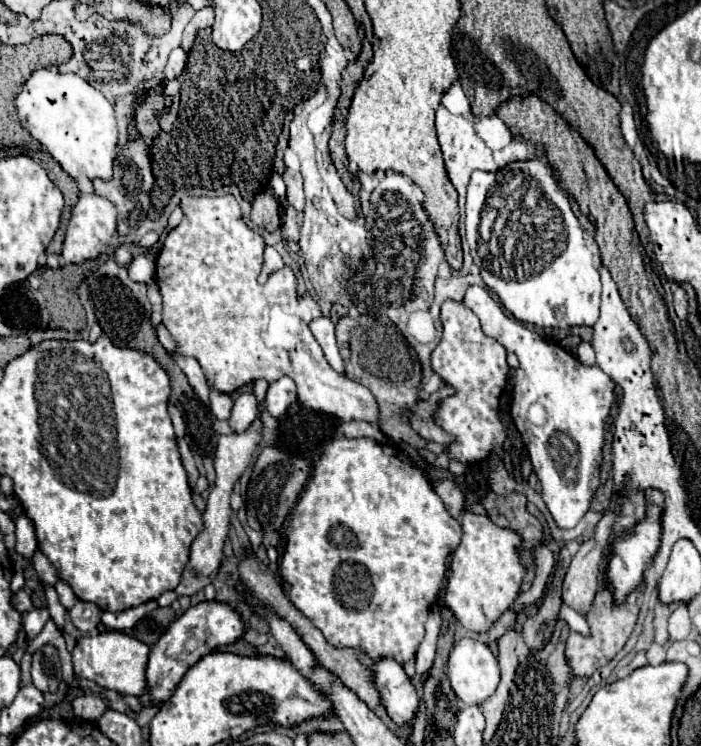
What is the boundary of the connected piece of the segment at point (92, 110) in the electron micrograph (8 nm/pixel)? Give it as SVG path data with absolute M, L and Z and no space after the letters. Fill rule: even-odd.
M38 69L32 73L32 77L24 83L22 93L16 97L18 107L18 119L22 121L24 129L42 143L42 147L60 163L60 167L72 177L72 179L112 179L112 167L114 159L118 155L118 127L116 117L110 101L94 89L88 81L74 73L60 73L58 69Z

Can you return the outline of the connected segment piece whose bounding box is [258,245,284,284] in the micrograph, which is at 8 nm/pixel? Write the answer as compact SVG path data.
M267 245L264 250L264 266L258 277L258 282L264 284L268 276L284 266L282 257L272 246Z

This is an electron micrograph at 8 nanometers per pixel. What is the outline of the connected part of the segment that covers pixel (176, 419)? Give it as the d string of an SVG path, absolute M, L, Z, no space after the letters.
M170 403L168 404L167 410L173 423L177 438L184 437L186 435L186 423L182 413L180 413L180 411Z

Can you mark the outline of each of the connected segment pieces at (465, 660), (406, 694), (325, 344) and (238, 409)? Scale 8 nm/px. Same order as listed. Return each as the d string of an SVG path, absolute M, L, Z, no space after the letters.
M468 637L460 639L460 643L456 643L456 647L452 649L450 659L448 659L448 679L450 679L454 693L466 705L482 705L498 687L498 681L500 681L498 661L492 655L492 651L488 649L488 645L484 645L482 641L468 639Z
M384 657L384 661L372 665L372 681L376 681L376 689L380 689L388 717L396 721L396 725L408 723L418 707L418 695L404 667L392 661L392 657Z
M316 317L312 323L310 323L310 331L314 333L316 341L320 343L328 363L338 371L338 373L344 373L344 361L338 353L338 345L336 345L336 337L334 337L334 323L328 319L328 317Z
M242 393L234 401L234 409L232 409L232 417L230 417L230 427L236 433L242 433L242 431L246 431L250 427L250 423L256 419L256 415L258 415L256 397L252 393Z

